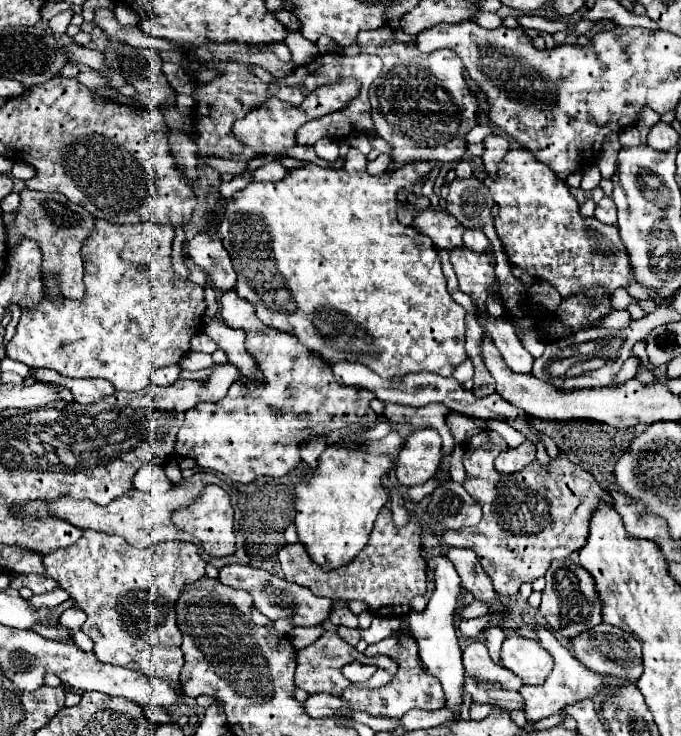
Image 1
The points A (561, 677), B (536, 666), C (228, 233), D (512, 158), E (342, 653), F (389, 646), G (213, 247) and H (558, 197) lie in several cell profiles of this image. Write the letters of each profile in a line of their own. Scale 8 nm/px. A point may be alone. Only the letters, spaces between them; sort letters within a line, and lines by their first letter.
A
B
C
D H
E
F
G

